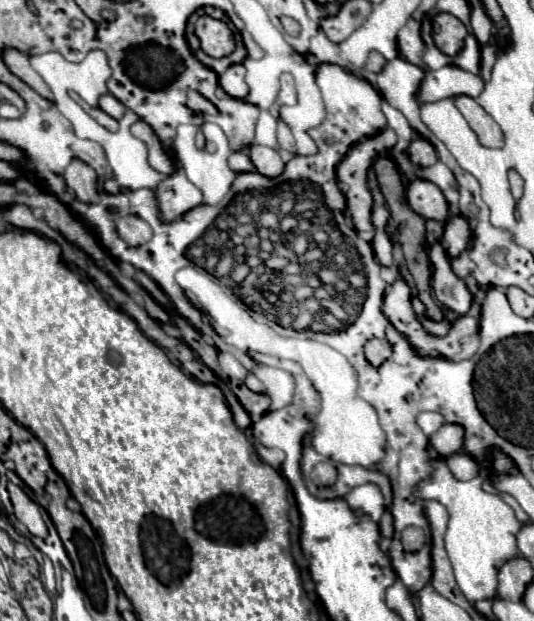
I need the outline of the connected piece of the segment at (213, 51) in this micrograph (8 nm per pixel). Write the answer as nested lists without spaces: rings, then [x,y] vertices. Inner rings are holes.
[[[200,16],[196,22],[196,36],[202,42],[202,50],[214,58],[228,56],[234,50],[234,36],[226,22],[212,16]]]

